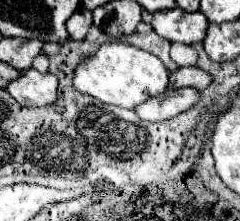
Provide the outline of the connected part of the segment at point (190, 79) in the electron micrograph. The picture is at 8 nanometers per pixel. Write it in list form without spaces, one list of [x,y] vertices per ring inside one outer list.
[[[190,66],[190,68],[178,68],[176,72],[170,72],[170,88],[182,88],[182,86],[192,86],[198,90],[204,90],[210,84],[208,72]]]

